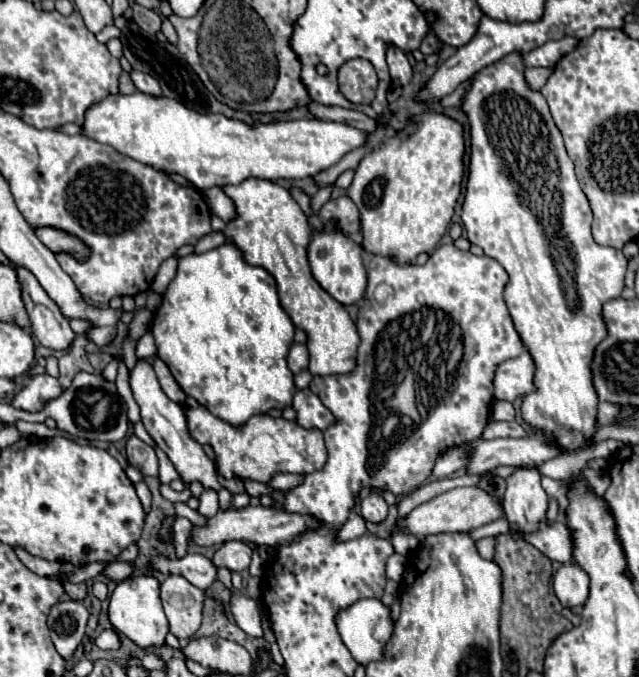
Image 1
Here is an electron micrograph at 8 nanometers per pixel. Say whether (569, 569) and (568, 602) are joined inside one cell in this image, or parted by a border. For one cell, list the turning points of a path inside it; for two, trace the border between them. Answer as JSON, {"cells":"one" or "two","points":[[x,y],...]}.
{"cells":"one","points":[[568,584]]}

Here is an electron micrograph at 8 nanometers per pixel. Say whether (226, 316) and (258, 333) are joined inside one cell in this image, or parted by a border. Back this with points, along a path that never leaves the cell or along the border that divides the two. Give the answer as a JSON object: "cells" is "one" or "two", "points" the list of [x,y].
{"cells":"one","points":[[242,323]]}

